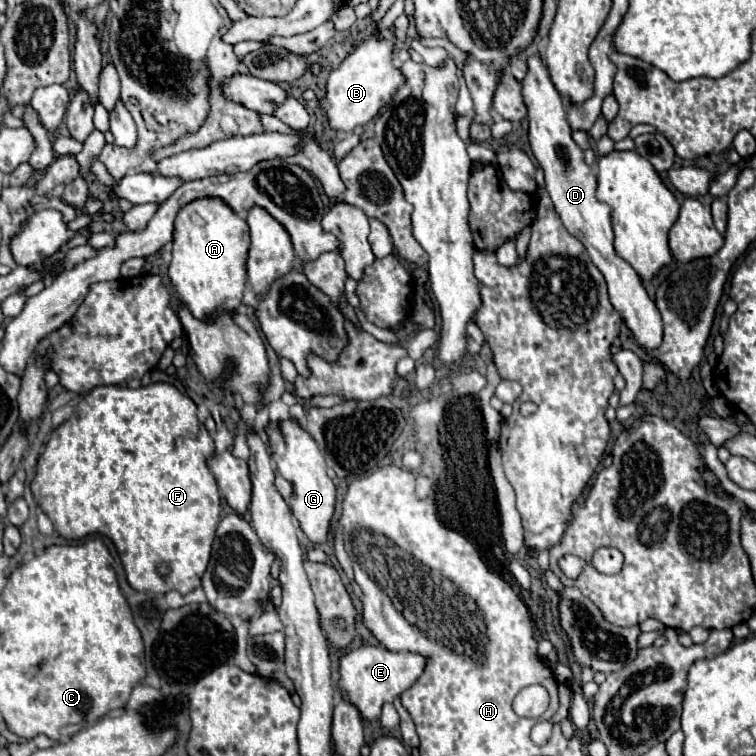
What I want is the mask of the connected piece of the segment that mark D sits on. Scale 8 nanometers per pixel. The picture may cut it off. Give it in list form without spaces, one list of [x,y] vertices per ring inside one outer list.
[[[540,57],[528,59],[528,73],[526,73],[526,79],[522,81],[522,95],[524,95],[524,103],[528,107],[528,123],[530,123],[528,139],[530,139],[534,157],[544,171],[546,191],[548,191],[564,227],[568,229],[570,235],[580,239],[580,243],[586,247],[592,263],[604,275],[608,293],[610,293],[610,303],[622,315],[624,323],[628,325],[630,333],[634,335],[634,343],[642,351],[658,349],[662,343],[660,311],[656,309],[654,301],[648,297],[636,271],[614,253],[610,207],[596,199],[596,177],[592,173],[592,167],[586,165],[586,161],[584,161],[584,151],[570,137],[572,129],[566,121],[562,97],[556,91],[556,87],[552,85],[550,77],[546,75],[546,69],[544,69]]]

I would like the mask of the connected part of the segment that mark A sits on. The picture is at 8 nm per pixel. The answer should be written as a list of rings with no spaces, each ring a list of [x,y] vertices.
[[[202,197],[180,209],[174,223],[168,275],[194,317],[210,319],[214,313],[236,311],[242,305],[248,247],[248,223],[240,219],[224,199]]]

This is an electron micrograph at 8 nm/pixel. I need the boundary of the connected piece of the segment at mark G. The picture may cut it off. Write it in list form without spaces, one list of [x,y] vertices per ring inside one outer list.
[[[296,419],[270,421],[266,427],[266,433],[268,433],[268,449],[272,459],[276,461],[278,473],[292,483],[292,495],[288,505],[294,517],[298,519],[304,535],[312,543],[326,543],[328,527],[330,527],[330,519],[332,519],[334,503],[336,503],[336,487],[326,473],[324,455],[320,453],[312,435]]]

